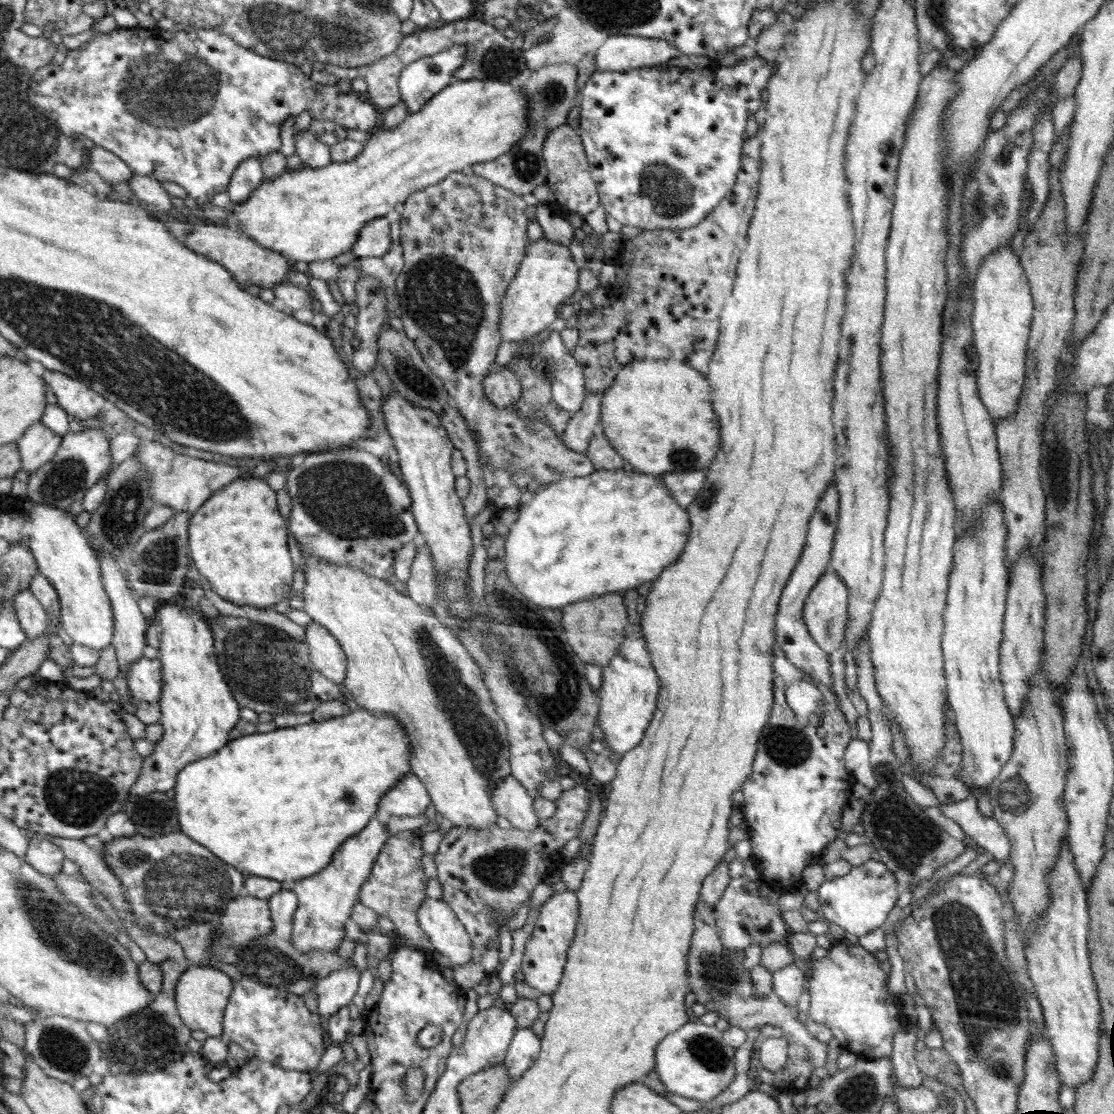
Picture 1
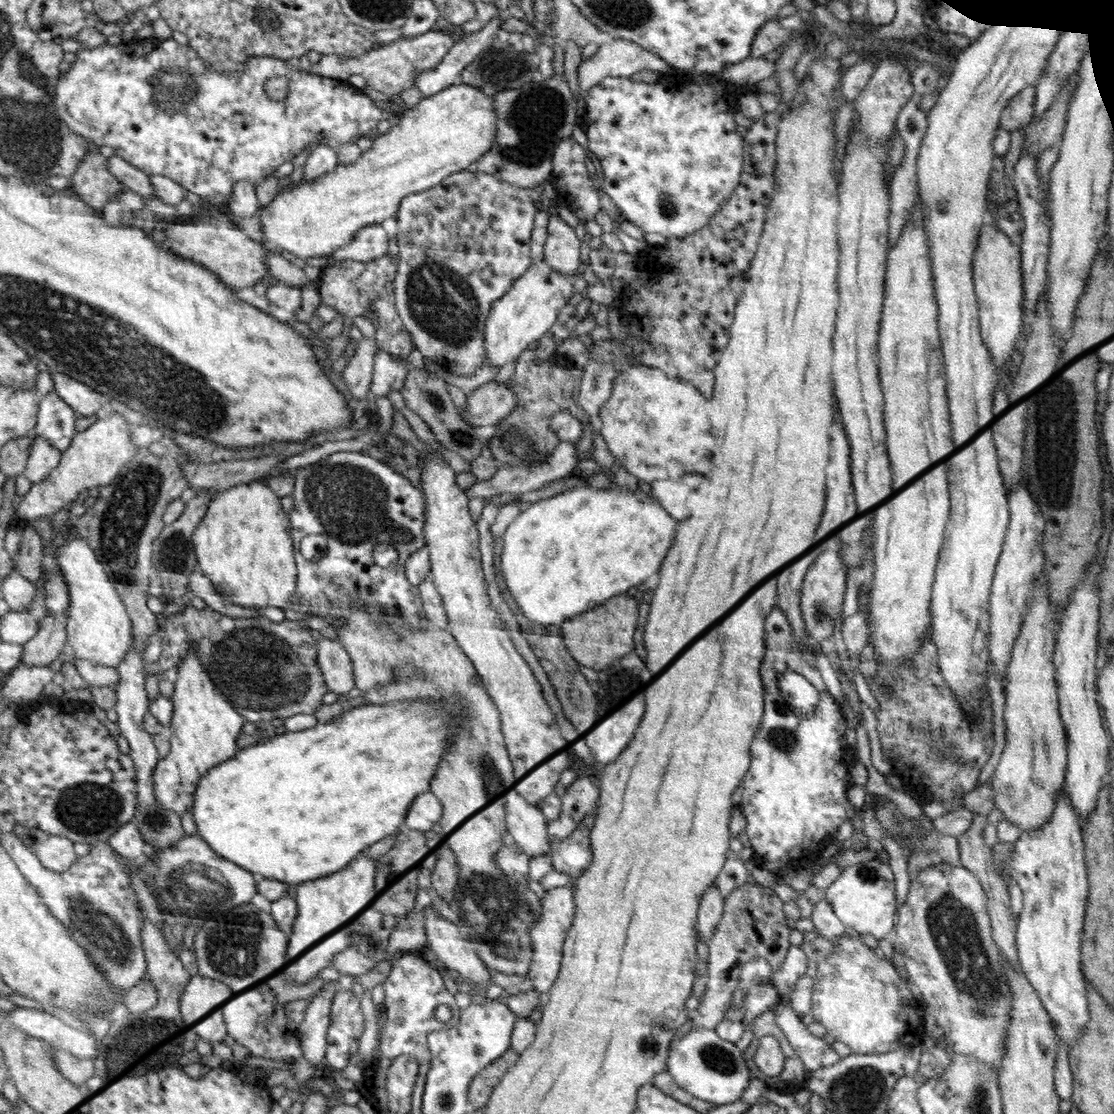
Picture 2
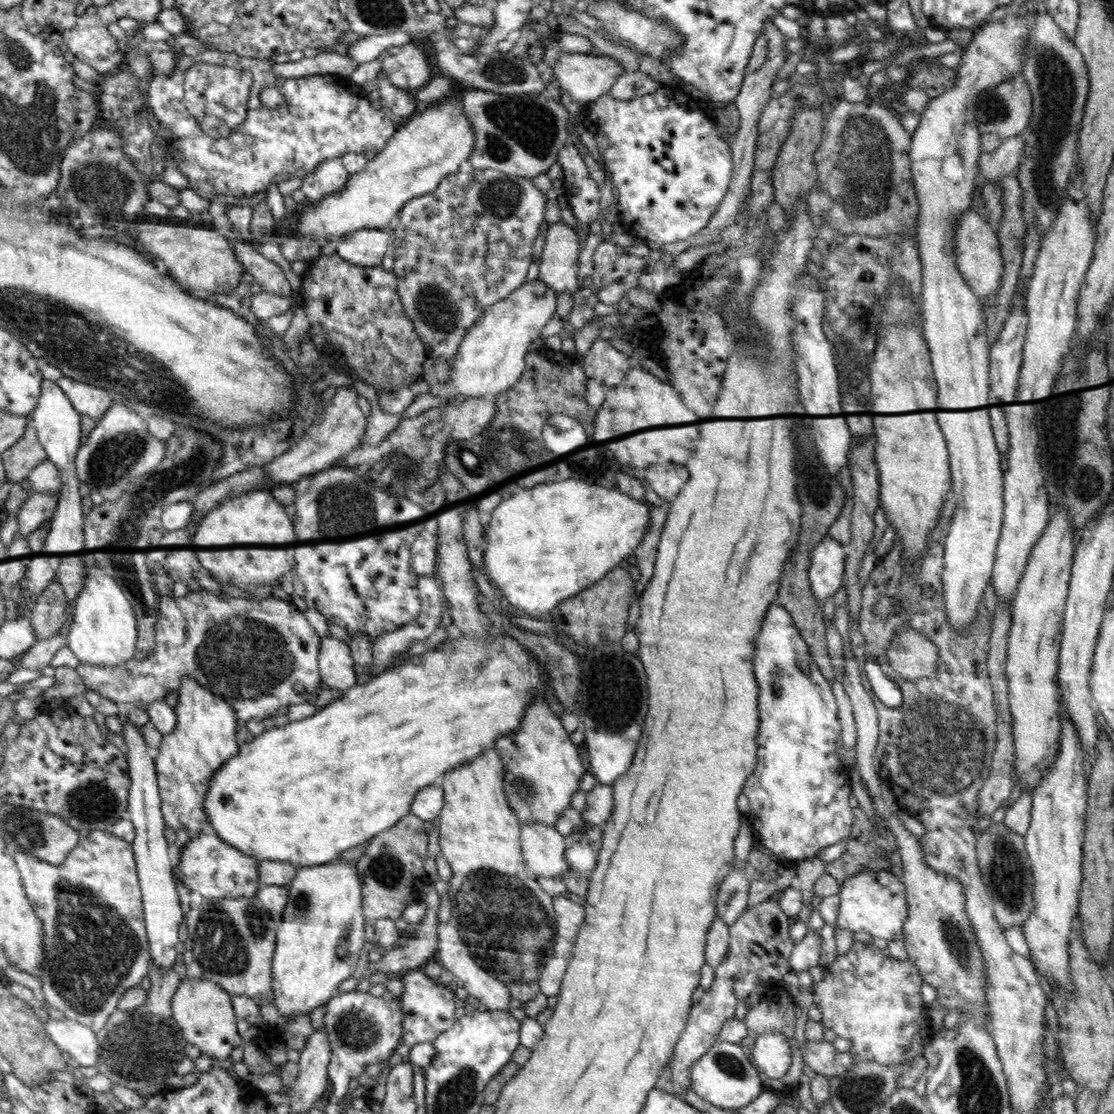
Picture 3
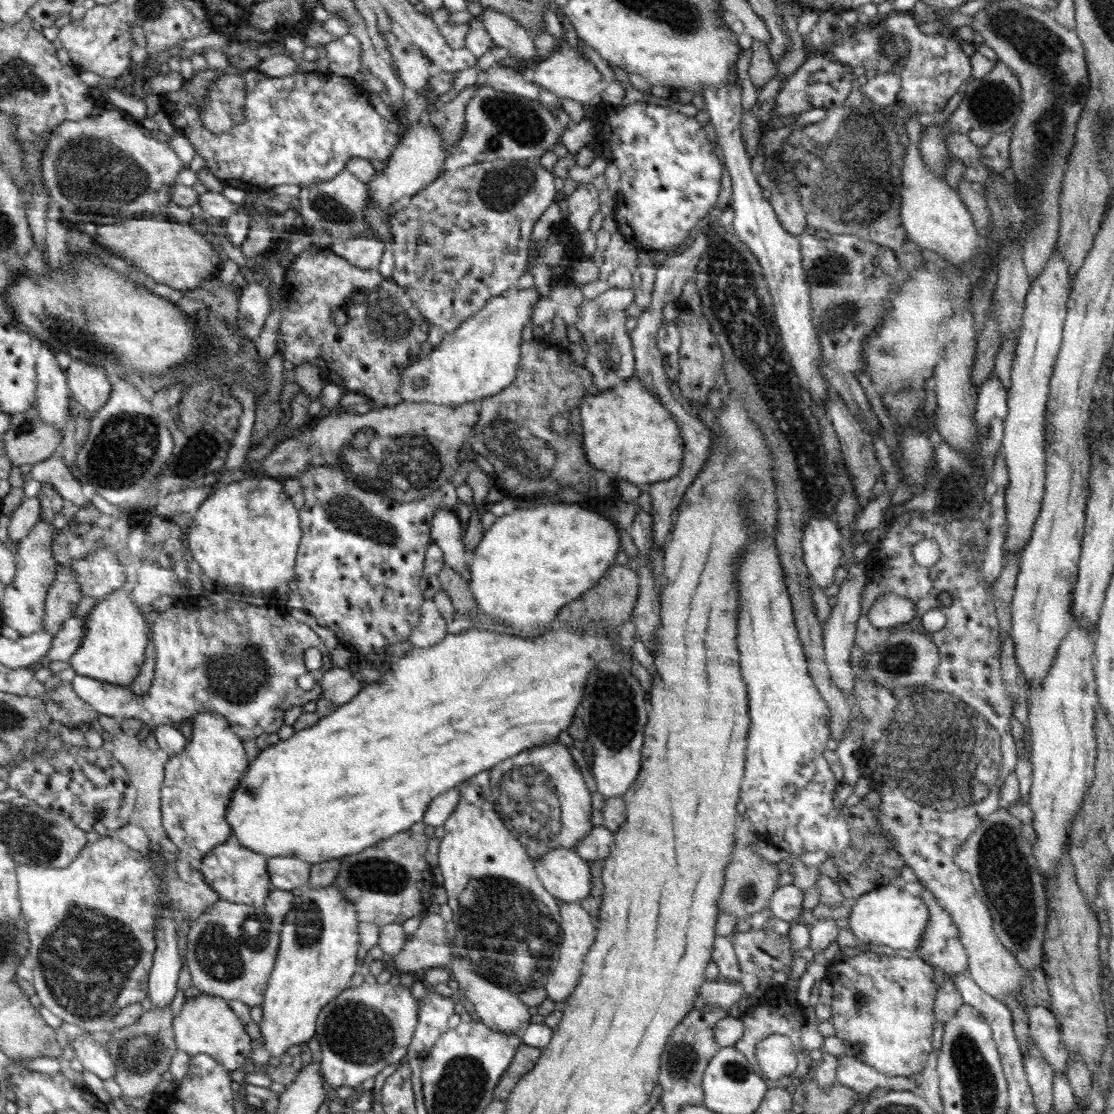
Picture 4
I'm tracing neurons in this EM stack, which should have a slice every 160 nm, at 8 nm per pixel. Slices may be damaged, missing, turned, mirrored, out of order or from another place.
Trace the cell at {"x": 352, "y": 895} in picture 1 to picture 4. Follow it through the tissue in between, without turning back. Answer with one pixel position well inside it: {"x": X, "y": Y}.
{"x": 320, "y": 941}

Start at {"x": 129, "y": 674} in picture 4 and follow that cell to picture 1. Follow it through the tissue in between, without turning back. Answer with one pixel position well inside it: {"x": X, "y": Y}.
{"x": 67, "y": 560}

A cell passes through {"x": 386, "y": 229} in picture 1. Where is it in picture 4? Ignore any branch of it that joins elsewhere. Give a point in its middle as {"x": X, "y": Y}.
{"x": 365, "y": 251}

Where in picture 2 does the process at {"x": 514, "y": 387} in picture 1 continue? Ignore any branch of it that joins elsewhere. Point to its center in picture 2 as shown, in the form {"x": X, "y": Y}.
{"x": 491, "y": 403}

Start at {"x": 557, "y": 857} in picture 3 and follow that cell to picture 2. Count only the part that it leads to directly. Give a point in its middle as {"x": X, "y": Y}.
{"x": 527, "y": 826}

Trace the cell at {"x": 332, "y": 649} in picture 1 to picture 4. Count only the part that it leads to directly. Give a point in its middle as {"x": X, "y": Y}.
{"x": 339, "y": 686}

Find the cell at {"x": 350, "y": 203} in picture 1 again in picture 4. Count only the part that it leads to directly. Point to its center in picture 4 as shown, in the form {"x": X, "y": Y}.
{"x": 417, "y": 162}

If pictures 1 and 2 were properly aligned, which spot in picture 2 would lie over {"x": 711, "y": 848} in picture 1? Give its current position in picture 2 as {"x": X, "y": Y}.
{"x": 707, "y": 842}

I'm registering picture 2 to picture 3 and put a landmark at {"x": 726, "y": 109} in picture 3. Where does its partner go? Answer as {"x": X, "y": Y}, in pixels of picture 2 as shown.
{"x": 727, "y": 107}

